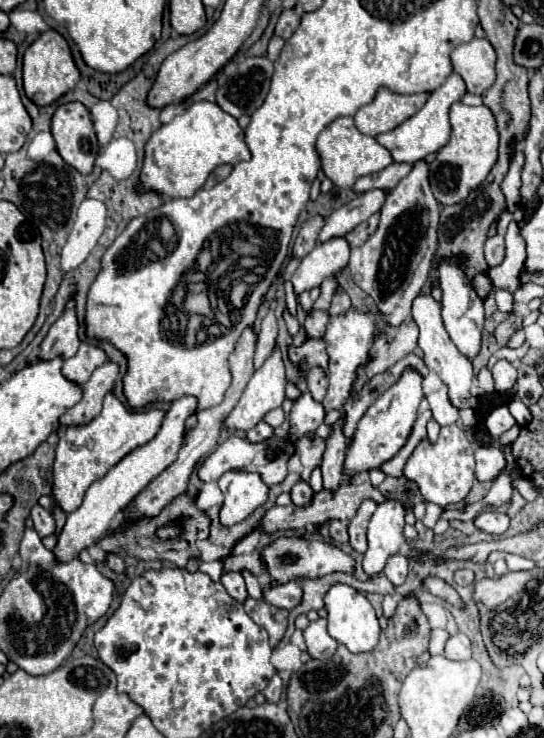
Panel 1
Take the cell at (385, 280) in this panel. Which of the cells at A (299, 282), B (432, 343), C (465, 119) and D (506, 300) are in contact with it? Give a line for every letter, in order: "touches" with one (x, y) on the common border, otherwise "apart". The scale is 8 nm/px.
A: touches (349, 256)
B: touches (412, 302)
C: touches (431, 187)
D: apart

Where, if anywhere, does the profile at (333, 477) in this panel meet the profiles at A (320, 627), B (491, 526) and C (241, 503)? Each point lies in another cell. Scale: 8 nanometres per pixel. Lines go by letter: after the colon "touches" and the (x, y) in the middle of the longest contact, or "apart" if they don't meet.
A: apart
B: apart
C: apart

